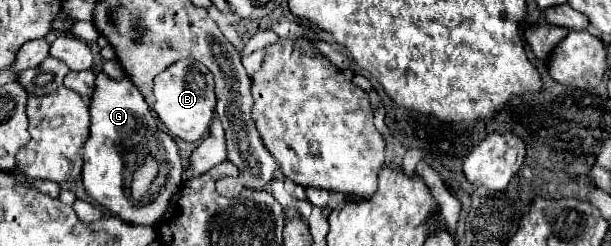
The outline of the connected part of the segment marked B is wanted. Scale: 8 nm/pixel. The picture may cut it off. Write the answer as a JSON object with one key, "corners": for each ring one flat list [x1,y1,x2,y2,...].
{"corners":[[182,59,170,65,170,69,164,69,154,79,154,111,158,119,164,123,168,133,172,137,180,137,184,141,196,143,200,141,214,119,214,107,216,107,216,93,214,93,214,77,206,65,200,61]]}

